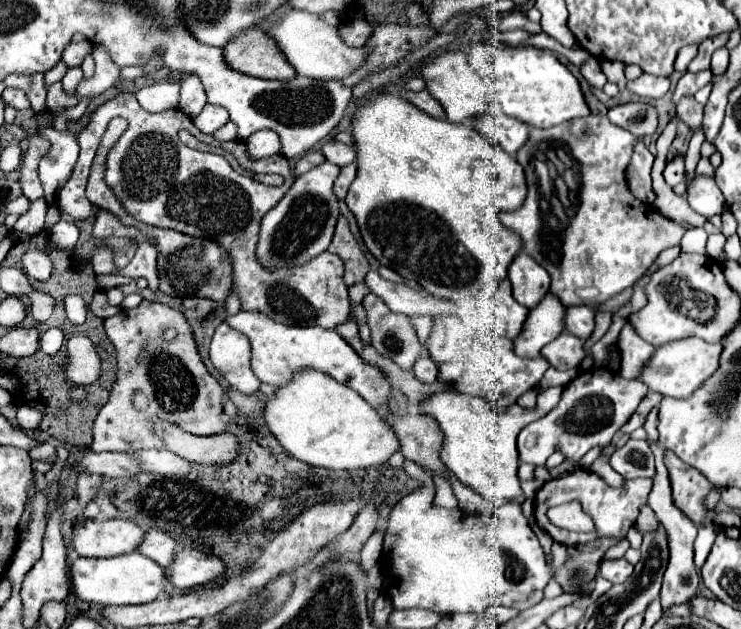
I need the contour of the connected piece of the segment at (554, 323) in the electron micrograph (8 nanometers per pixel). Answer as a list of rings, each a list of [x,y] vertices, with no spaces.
[[[545,295],[545,299],[529,311],[521,335],[513,339],[513,353],[519,357],[539,357],[541,347],[563,333],[563,309],[565,307],[559,303],[559,299],[553,299],[553,295]]]

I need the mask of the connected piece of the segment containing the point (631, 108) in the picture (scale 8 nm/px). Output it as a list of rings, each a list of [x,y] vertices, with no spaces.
[[[625,103],[611,107],[607,113],[609,121],[637,137],[653,135],[657,129],[657,111],[645,103]]]

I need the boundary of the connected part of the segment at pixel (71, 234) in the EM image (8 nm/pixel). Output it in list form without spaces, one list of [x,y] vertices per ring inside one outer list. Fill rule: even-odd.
[[[63,219],[57,225],[53,225],[49,233],[49,239],[55,247],[75,247],[77,237],[79,237],[79,229],[75,227],[75,223]]]

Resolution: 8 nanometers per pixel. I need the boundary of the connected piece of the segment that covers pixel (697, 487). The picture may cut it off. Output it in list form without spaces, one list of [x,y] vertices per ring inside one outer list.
[[[665,449],[665,467],[669,471],[669,481],[673,489],[673,501],[689,519],[693,519],[697,525],[701,525],[701,519],[705,517],[707,509],[703,507],[703,497],[711,489],[709,481],[703,475],[697,475],[697,469],[689,467],[673,451]]]

